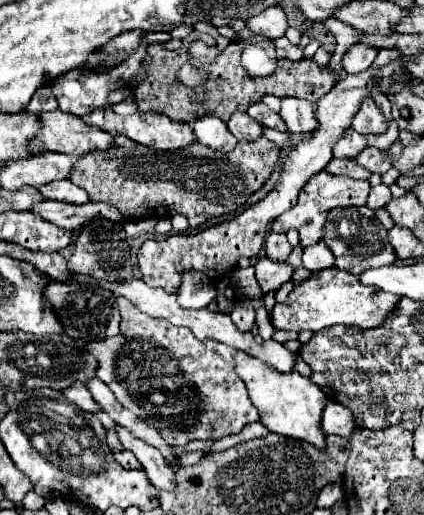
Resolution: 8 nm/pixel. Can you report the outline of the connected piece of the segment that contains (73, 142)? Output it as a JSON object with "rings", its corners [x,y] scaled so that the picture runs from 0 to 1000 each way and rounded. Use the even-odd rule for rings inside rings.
{"rings":[[[137,210],[123,217],[90,217],[90,225],[94,252],[85,268],[71,272],[75,299],[118,291],[193,303],[217,291],[250,291],[269,276],[264,260],[250,260],[226,245],[208,245],[189,225],[156,221]]]}

